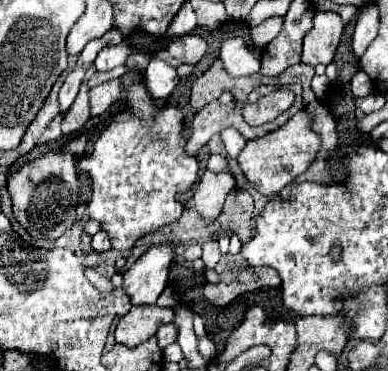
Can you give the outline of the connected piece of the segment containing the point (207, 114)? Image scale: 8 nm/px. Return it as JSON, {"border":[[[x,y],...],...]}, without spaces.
{"border":[[[292,84],[289,89],[295,93],[295,101],[293,106],[283,112],[281,116],[277,116],[275,120],[263,124],[263,126],[249,126],[241,116],[241,108],[243,105],[239,102],[229,102],[229,104],[219,104],[219,102],[211,102],[205,108],[201,108],[195,118],[193,118],[193,126],[191,126],[191,136],[187,140],[187,154],[197,154],[209,140],[213,134],[219,134],[221,130],[225,130],[227,126],[233,126],[237,130],[241,130],[249,140],[251,138],[259,138],[265,136],[267,132],[277,130],[279,126],[283,126],[287,122],[289,116],[293,116],[295,112],[303,109],[302,86],[300,84]]]}

